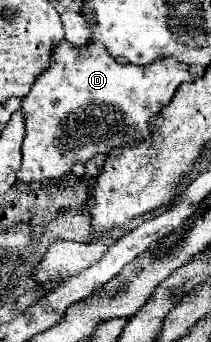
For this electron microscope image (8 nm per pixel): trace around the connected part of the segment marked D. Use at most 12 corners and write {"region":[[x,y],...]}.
{"region":[[54,44],[22,98],[24,182],[140,140],[190,76]]}

